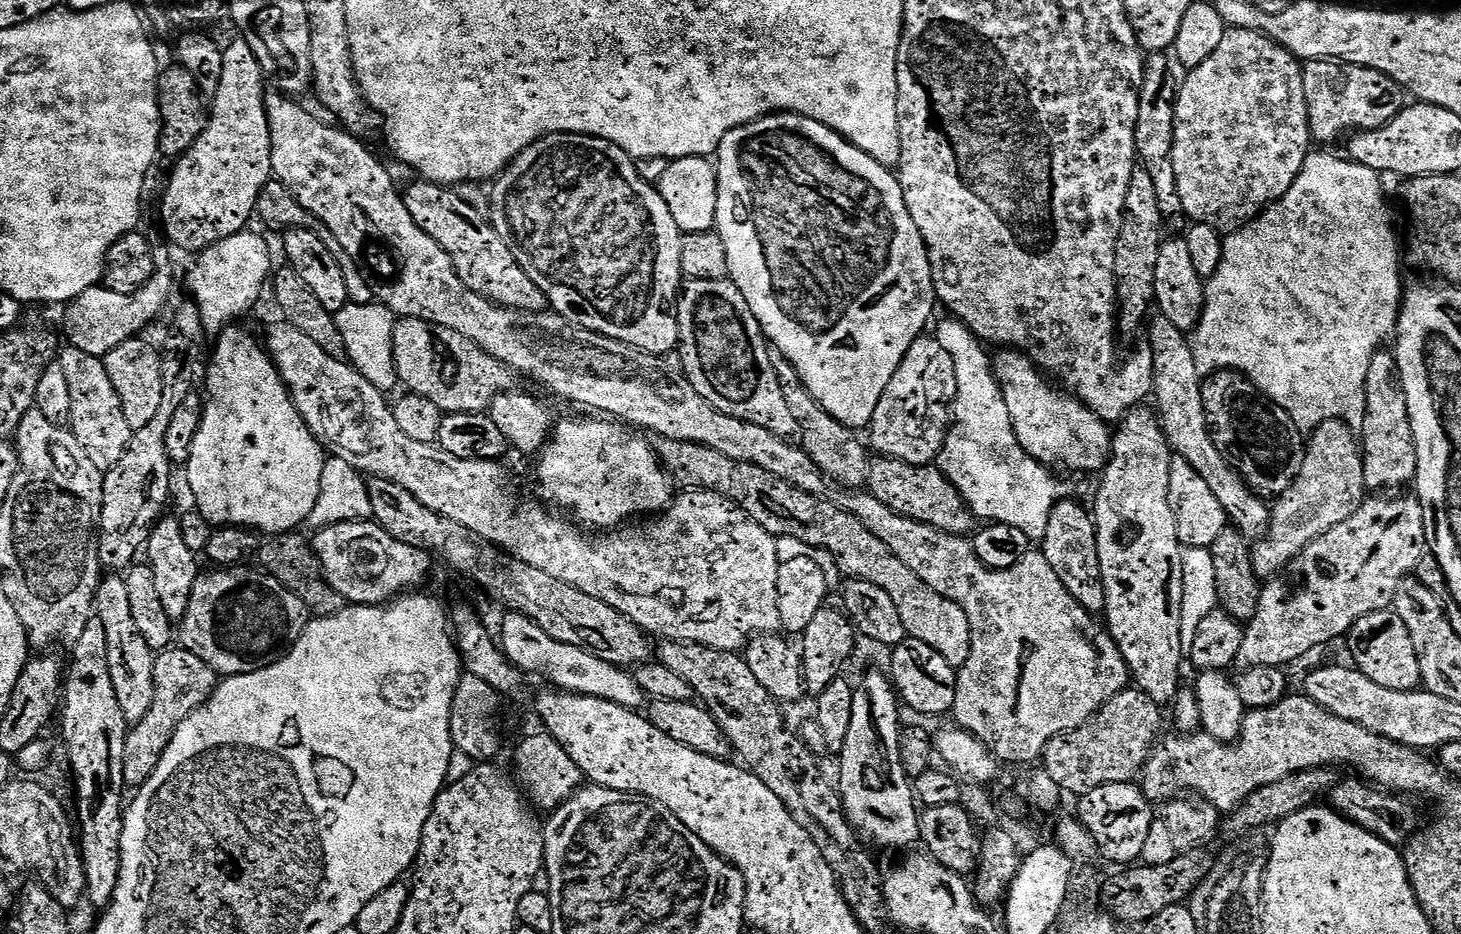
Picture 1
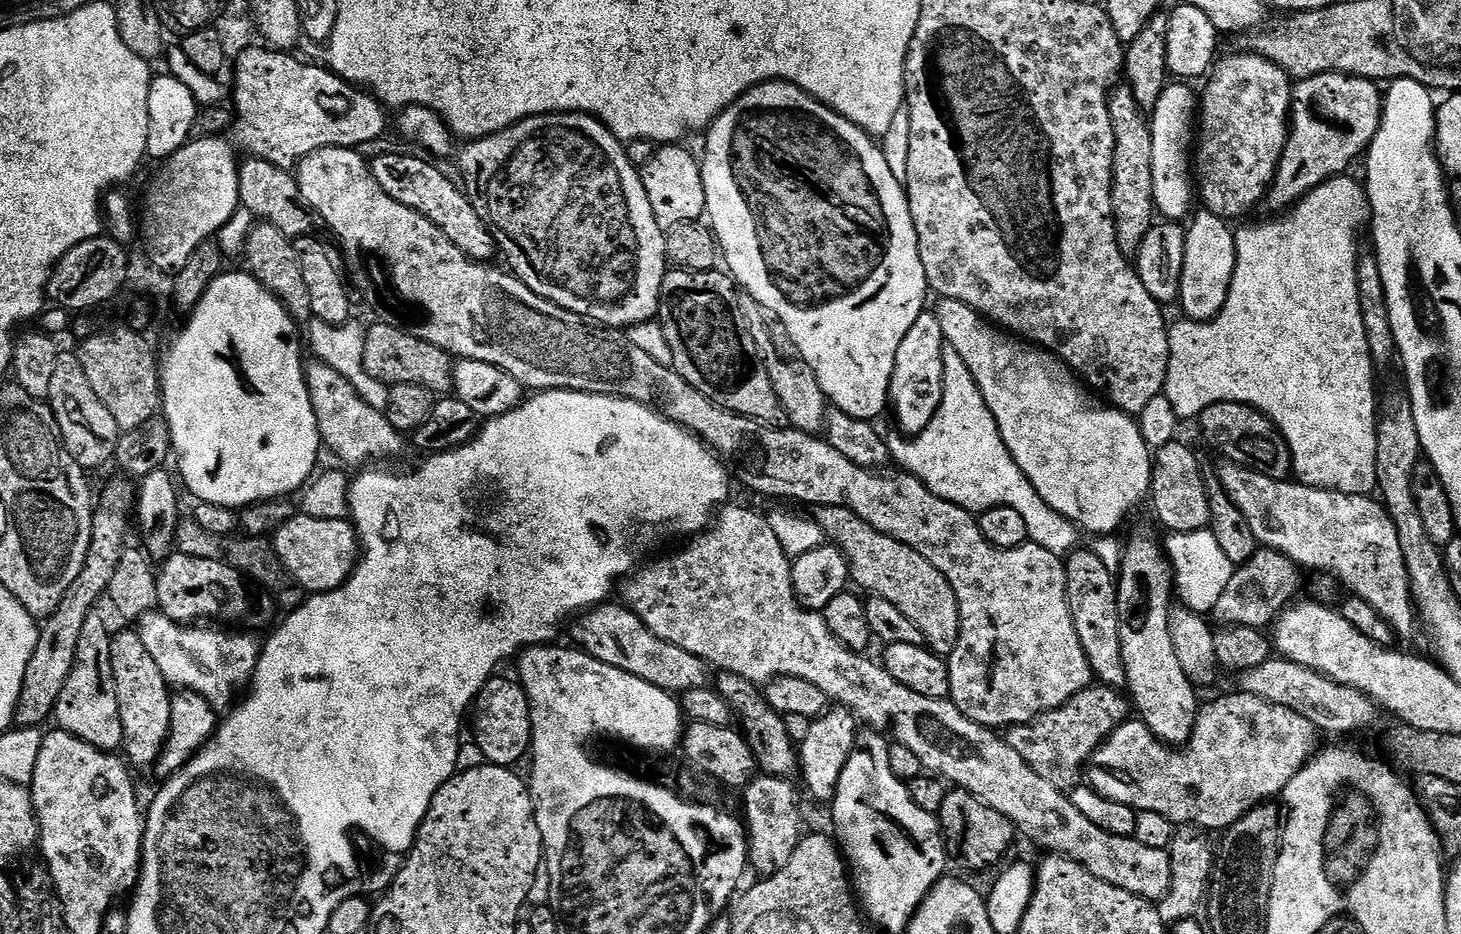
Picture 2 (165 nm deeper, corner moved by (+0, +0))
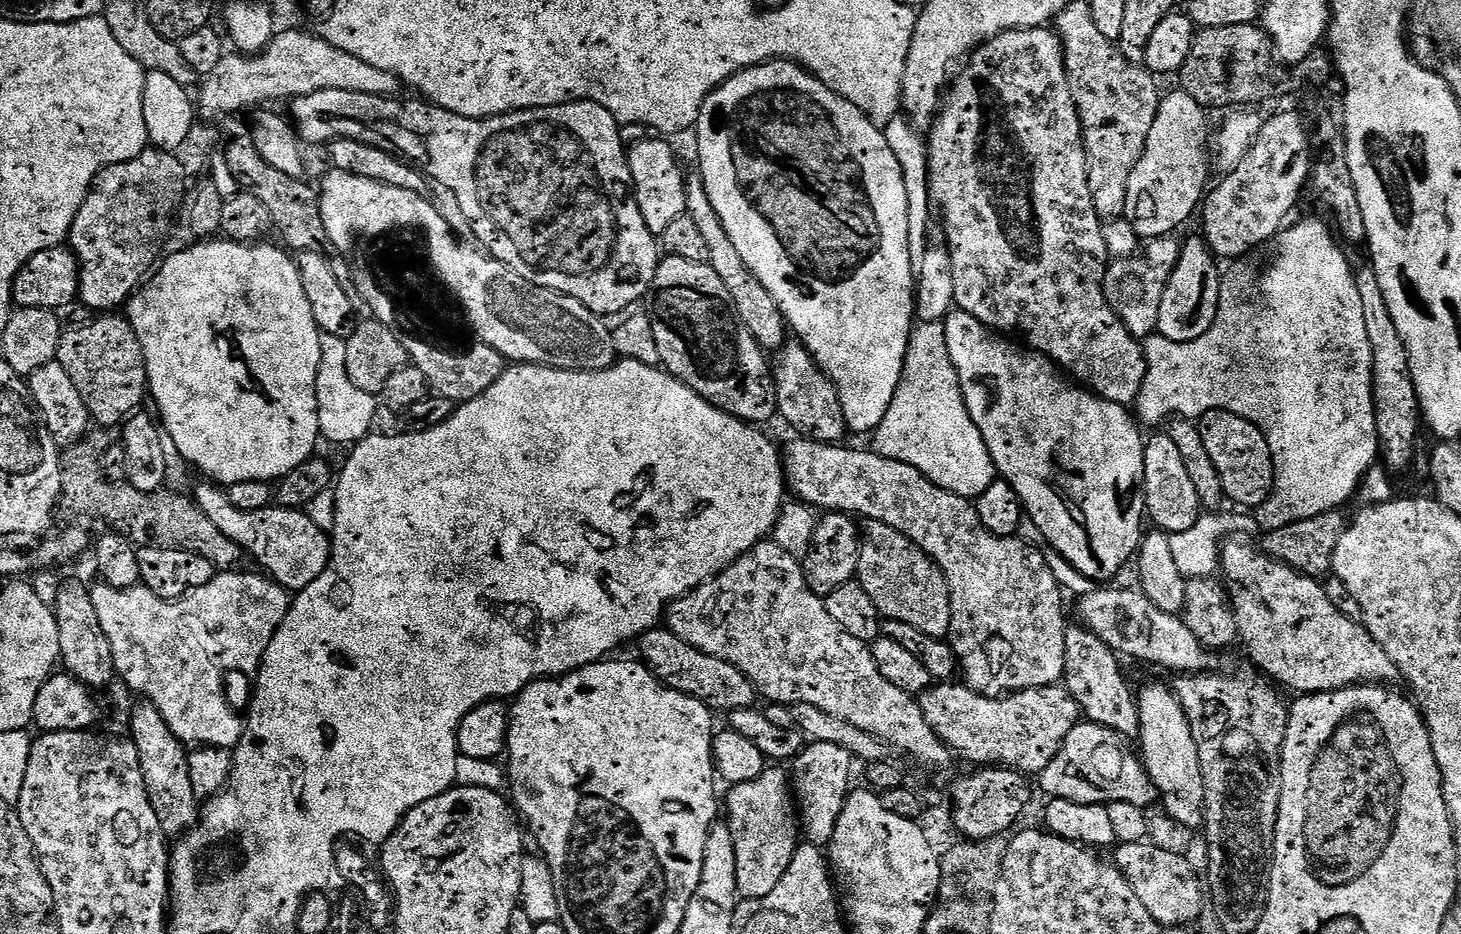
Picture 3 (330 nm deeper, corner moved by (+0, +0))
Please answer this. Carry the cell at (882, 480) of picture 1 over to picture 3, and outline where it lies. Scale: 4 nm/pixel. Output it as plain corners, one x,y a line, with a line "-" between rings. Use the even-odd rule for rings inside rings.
789,339
774,360
776,406
779,419
797,428
801,437
821,440
823,444
840,444
848,432
848,423
842,414
842,402
834,382
808,353
799,339

